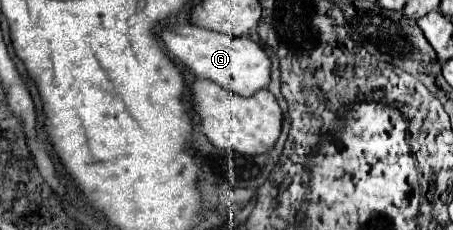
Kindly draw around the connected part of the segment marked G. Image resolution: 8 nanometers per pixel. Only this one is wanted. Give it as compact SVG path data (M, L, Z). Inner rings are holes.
M180 23L174 27L166 27L162 31L162 41L170 57L184 63L196 77L210 79L240 97L252 97L254 93L270 85L272 59L262 49L262 45L250 39L248 35L228 37L228 35L218 35L216 31L206 31L192 23Z

